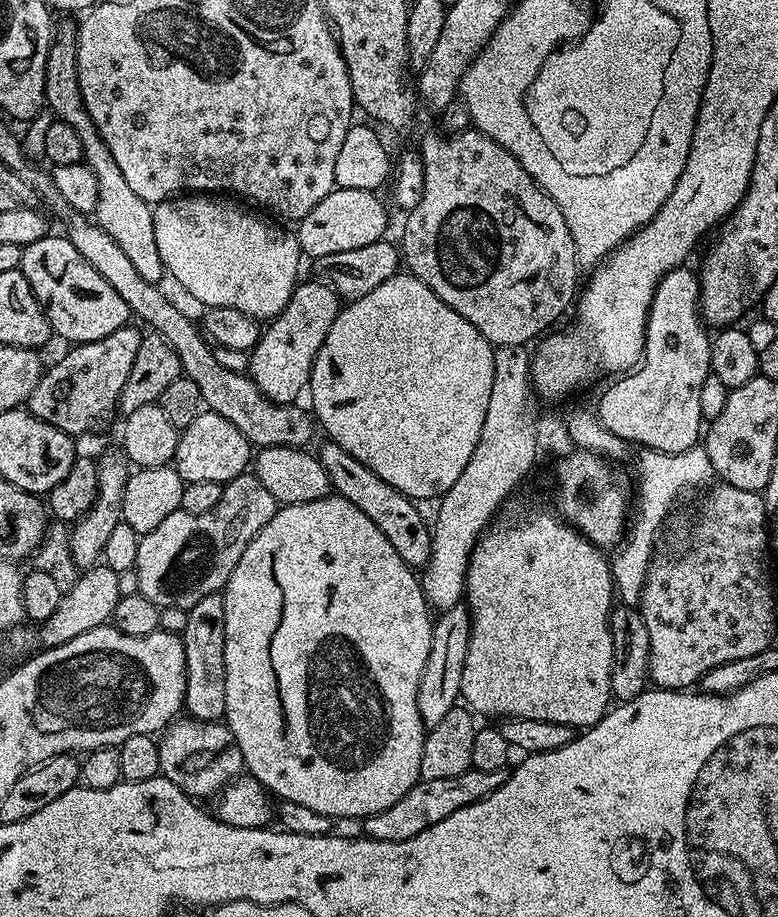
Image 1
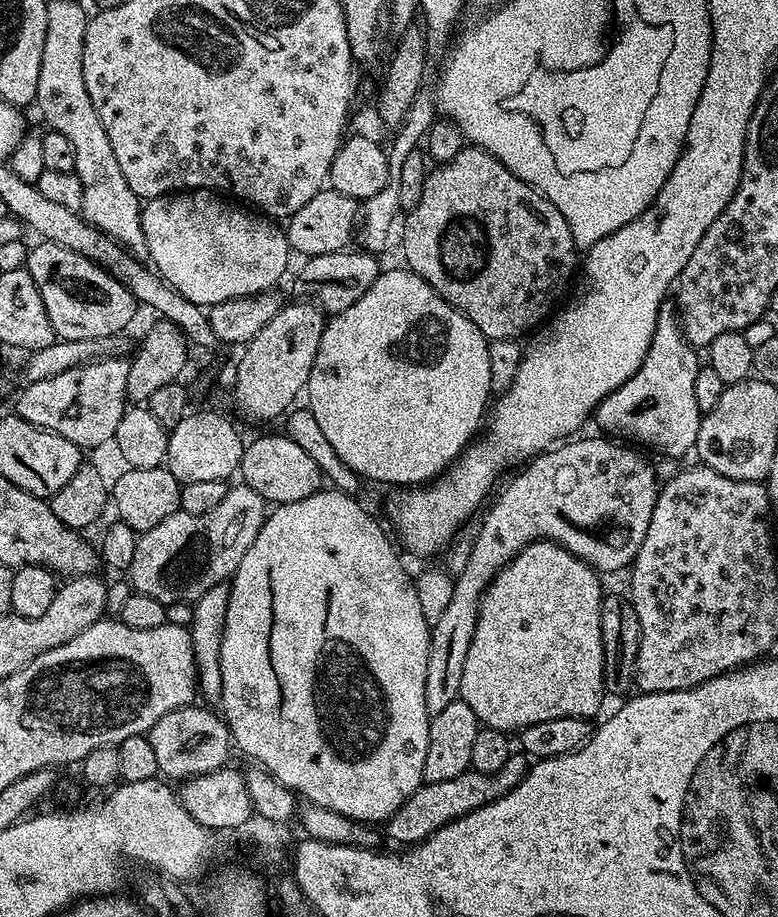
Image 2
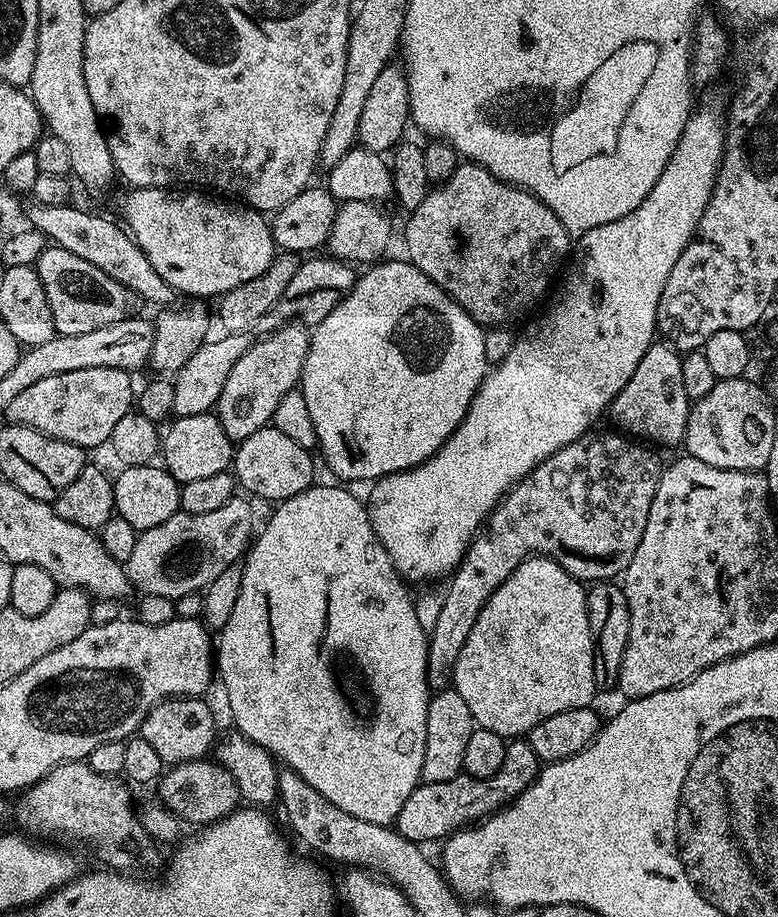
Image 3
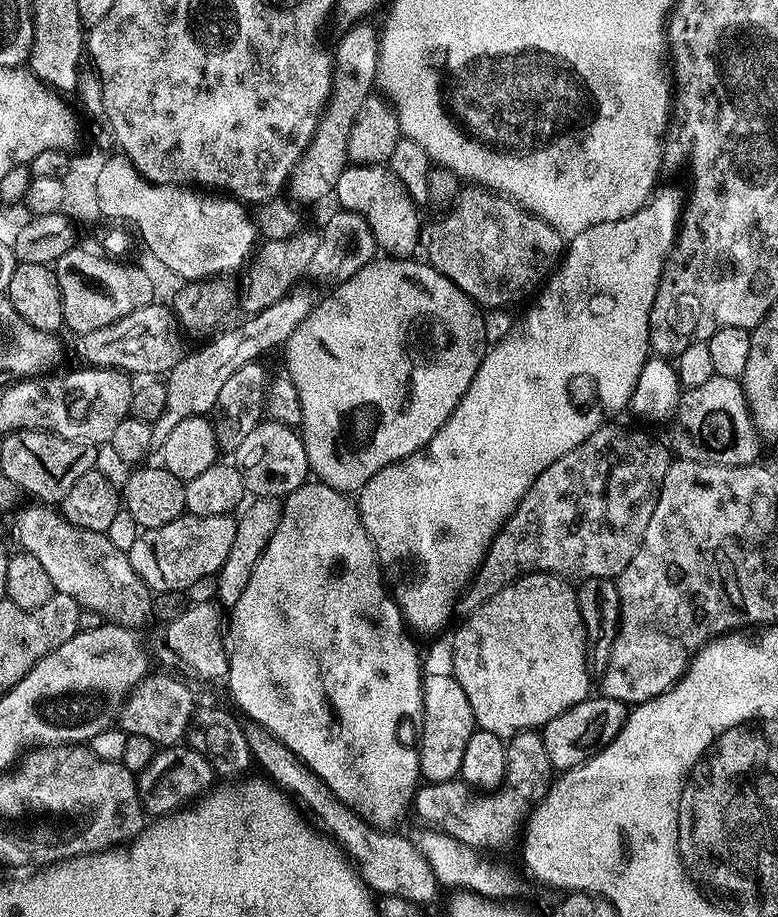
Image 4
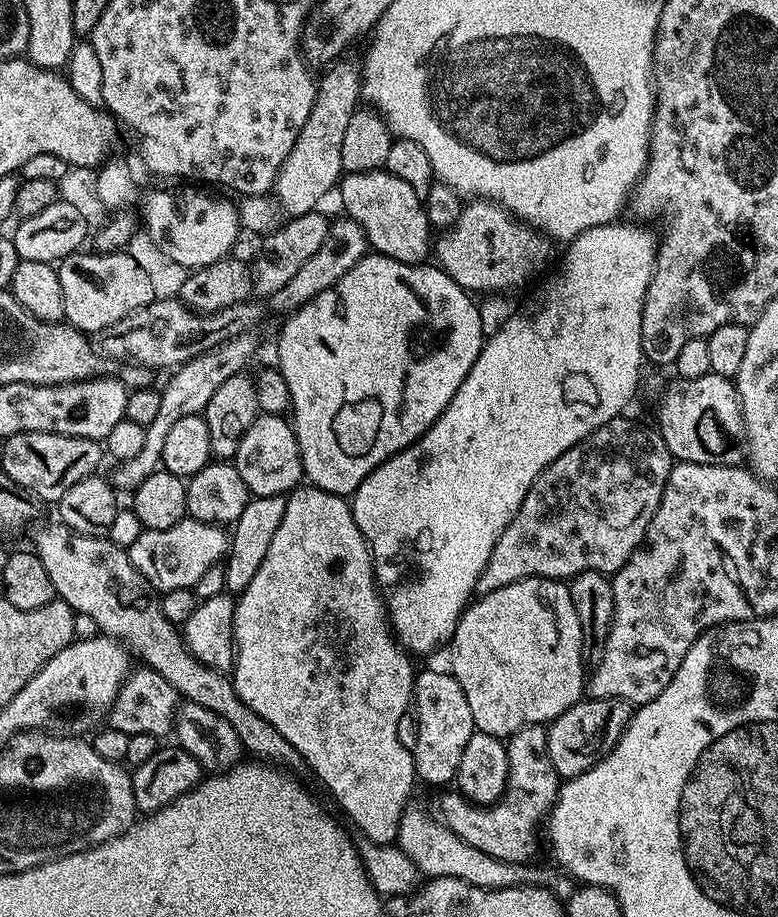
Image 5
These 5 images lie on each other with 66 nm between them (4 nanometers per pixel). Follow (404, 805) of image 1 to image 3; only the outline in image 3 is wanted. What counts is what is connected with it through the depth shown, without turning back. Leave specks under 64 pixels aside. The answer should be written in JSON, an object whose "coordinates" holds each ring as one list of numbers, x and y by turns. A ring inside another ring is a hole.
{"coordinates":[[513,739,508,744,506,758,498,774,490,778,483,780,461,774,450,778,450,782,417,784,414,794,406,798,406,806,398,810,398,818,394,822,394,827,402,834,402,838,412,840,421,846,427,845,427,840,443,841,449,834,469,827,511,804,517,796,524,793,535,782,536,777,540,775,541,767,542,762,534,754,527,739]]}

